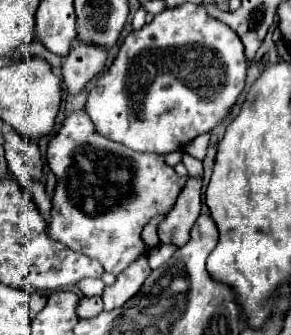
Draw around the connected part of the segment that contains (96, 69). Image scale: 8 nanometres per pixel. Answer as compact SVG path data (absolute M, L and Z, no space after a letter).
M74 44L66 62L62 64L62 88L68 94L78 94L86 84L104 70L106 52L90 44Z

